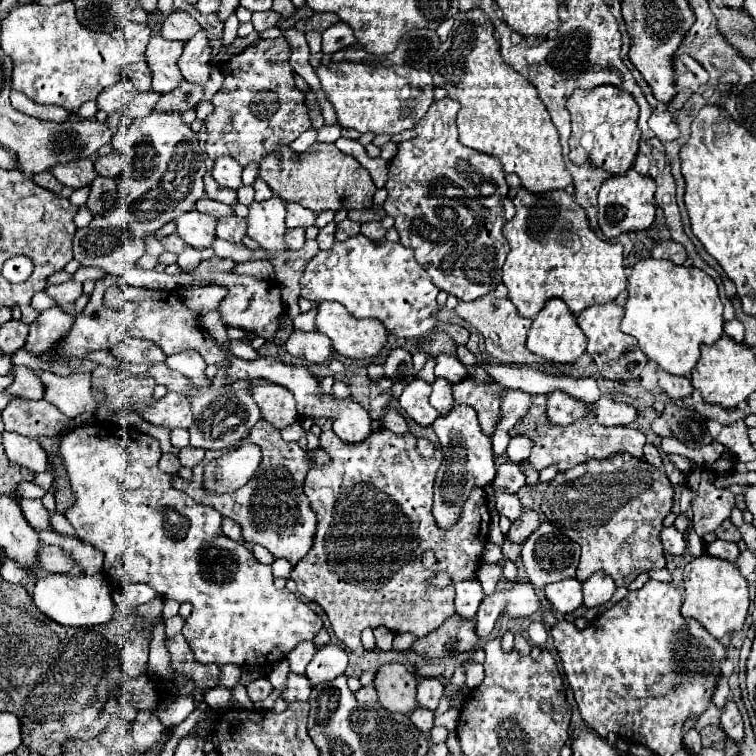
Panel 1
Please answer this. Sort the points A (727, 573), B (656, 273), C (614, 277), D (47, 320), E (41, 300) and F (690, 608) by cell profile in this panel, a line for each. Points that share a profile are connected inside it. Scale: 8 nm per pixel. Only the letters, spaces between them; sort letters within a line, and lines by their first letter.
A F
B
C
D
E

